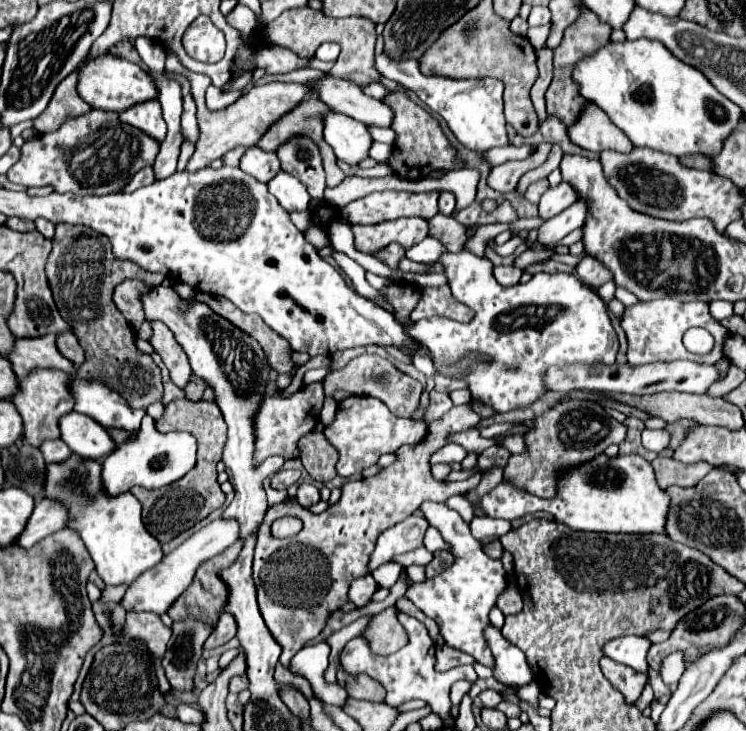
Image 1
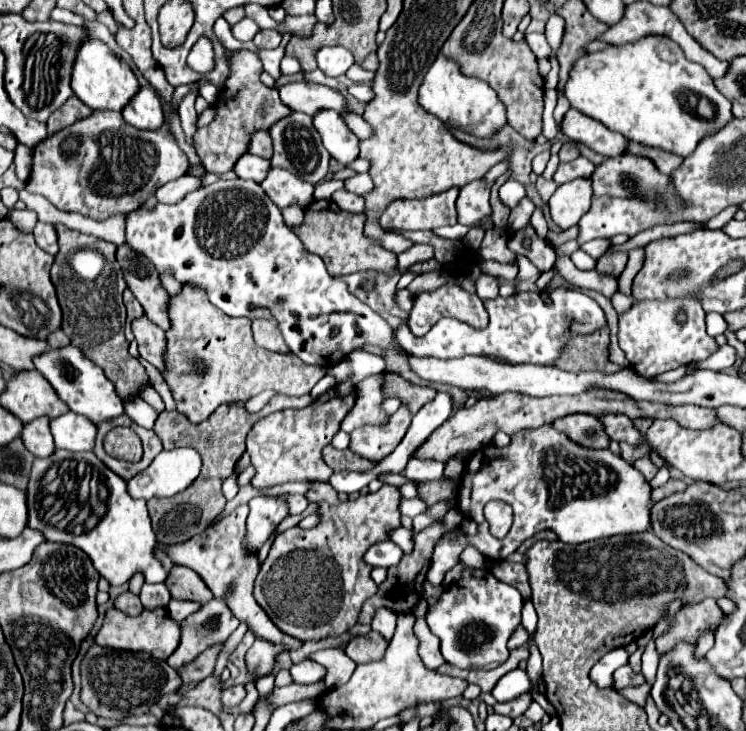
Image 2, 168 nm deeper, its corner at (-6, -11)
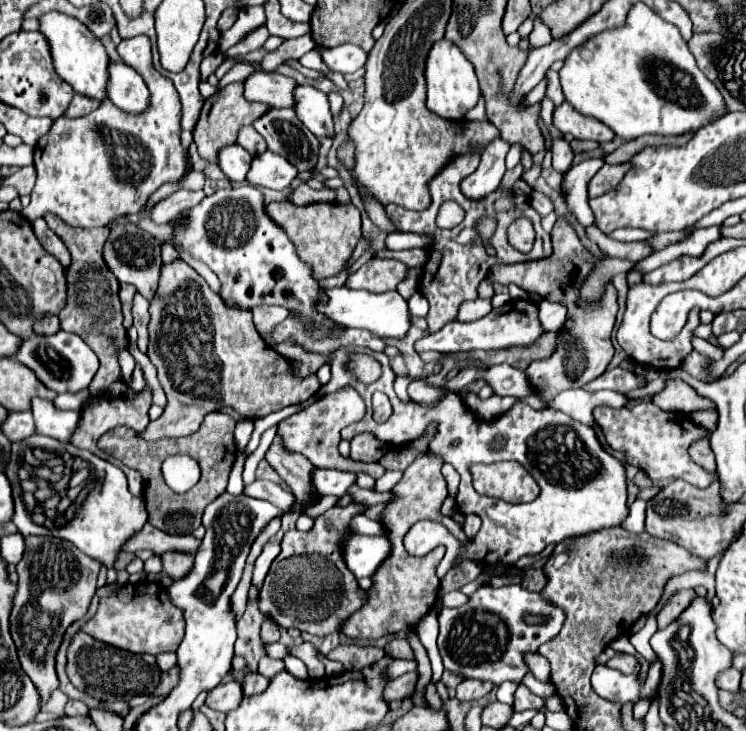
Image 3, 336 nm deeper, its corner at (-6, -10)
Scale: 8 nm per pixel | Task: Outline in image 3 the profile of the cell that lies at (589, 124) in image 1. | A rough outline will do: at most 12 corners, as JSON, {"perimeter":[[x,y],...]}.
{"perimeter":[[567,101],[555,109],[553,123],[563,135],[607,143],[615,133]]}

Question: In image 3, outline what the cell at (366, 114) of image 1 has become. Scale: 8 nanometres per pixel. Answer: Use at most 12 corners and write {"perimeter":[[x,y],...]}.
{"perimeter":[[277,71],[245,79],[245,99],[295,107],[297,83]]}

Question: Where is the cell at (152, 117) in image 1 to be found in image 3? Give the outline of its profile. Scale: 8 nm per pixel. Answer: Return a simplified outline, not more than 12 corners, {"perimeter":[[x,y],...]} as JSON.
{"perimeter":[[111,63],[107,87],[113,105],[143,113],[149,89],[129,65]]}

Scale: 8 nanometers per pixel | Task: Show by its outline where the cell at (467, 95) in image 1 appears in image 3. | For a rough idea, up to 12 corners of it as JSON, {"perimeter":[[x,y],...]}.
{"perimeter":[[447,39],[427,57],[427,107],[461,121],[481,97],[471,61]]}

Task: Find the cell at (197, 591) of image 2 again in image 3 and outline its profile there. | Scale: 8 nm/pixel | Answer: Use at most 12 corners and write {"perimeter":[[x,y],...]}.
{"perimeter":[[161,555],[163,573],[173,581],[193,569],[193,555]]}

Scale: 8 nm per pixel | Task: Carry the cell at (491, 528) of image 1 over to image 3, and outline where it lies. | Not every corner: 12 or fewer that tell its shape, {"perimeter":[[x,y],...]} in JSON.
{"perimeter":[[477,515],[465,516],[463,531],[469,539],[478,533],[482,521]]}

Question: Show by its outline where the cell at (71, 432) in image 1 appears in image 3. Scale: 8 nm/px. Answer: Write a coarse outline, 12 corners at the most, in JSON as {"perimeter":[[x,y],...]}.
{"perimeter":[[33,399],[31,411],[39,435],[69,443],[79,411],[55,409]]}

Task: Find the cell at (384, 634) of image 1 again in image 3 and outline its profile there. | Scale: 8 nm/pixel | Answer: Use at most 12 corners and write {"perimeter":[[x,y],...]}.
{"perimeter":[[339,645],[327,657],[359,669],[385,655],[381,647]]}

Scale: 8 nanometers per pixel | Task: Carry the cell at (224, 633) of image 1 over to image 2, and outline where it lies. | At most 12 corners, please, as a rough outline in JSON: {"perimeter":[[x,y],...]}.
{"perimeter":[[223,644],[207,648],[191,664],[177,670],[181,682],[211,676]]}

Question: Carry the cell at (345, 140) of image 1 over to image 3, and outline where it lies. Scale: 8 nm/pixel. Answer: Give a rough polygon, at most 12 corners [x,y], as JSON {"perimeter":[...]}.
{"perimeter":[[299,85],[299,119],[317,137],[333,139],[327,95]]}

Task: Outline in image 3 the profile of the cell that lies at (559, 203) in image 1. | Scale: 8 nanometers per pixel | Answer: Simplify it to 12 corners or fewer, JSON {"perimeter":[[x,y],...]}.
{"perimeter":[[603,159],[571,167],[561,183],[567,209],[581,225],[593,225],[587,185]]}

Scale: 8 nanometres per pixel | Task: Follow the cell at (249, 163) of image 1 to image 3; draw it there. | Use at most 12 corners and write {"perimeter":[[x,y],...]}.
{"perimeter":[[235,143],[219,153],[225,177],[241,183],[253,157]]}

